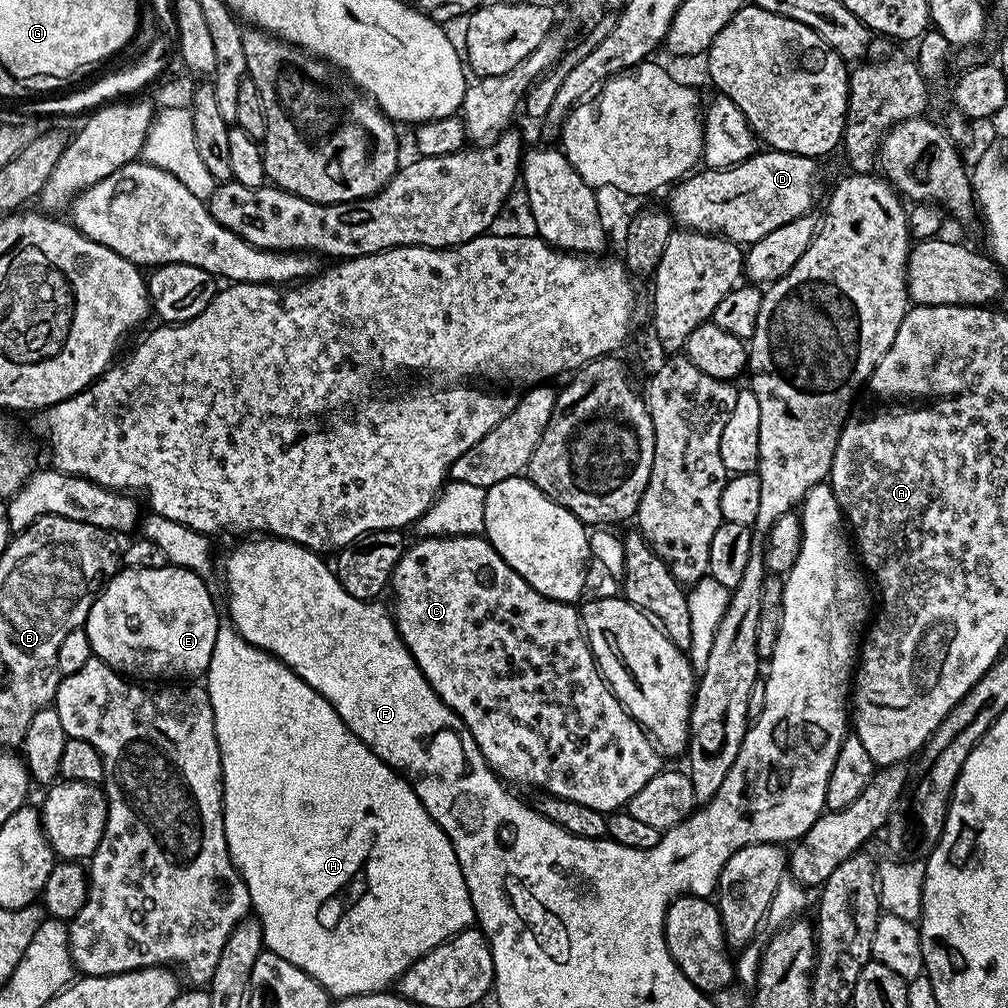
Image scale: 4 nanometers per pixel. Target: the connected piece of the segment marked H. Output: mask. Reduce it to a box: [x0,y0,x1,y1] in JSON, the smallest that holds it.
[206,622,476,998]

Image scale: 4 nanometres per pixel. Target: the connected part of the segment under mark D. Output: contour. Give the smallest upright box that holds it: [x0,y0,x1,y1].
[666,150,816,246]

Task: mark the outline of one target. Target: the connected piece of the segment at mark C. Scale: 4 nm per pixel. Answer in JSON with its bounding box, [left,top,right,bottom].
[390,534,662,814]

